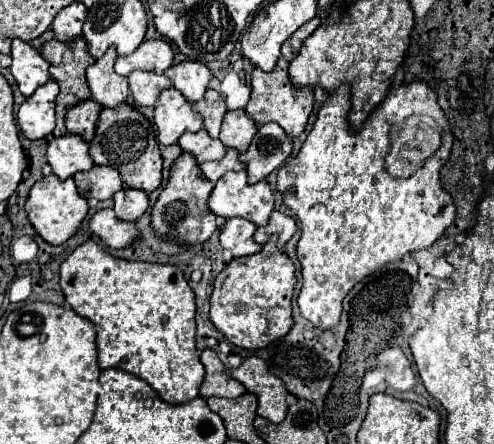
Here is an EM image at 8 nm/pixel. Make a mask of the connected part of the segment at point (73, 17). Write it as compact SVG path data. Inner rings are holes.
M73 2L67 8L61 8L51 24L55 38L65 42L65 40L73 40L81 36L85 16L87 16L87 8L81 2Z

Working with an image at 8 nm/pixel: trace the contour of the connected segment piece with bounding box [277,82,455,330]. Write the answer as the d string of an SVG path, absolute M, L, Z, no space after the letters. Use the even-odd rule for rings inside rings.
M413 82L393 90L359 132L349 130L347 112L349 90L341 86L329 94L319 110L299 154L287 160L277 172L277 190L301 228L297 260L301 262L303 288L297 304L301 316L321 330L331 330L339 324L341 302L359 280L389 262L401 260L405 254L429 248L455 218L453 200L443 190L439 178L453 138L449 136L445 114L437 104L437 94L427 84ZM407 116L431 116L447 136L441 148L413 176L393 178L385 170L385 156Z

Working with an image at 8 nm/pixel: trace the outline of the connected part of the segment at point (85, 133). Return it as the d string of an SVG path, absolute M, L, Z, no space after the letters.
M85 100L71 106L65 116L67 132L79 134L85 142L91 142L95 138L95 126L101 110L103 106L99 106L99 102L93 102L93 100Z

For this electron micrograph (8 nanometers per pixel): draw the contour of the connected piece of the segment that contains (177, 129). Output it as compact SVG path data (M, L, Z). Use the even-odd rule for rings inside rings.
M161 90L155 104L155 126L161 144L177 144L183 132L199 132L203 128L203 118L191 104L179 94L179 90Z

